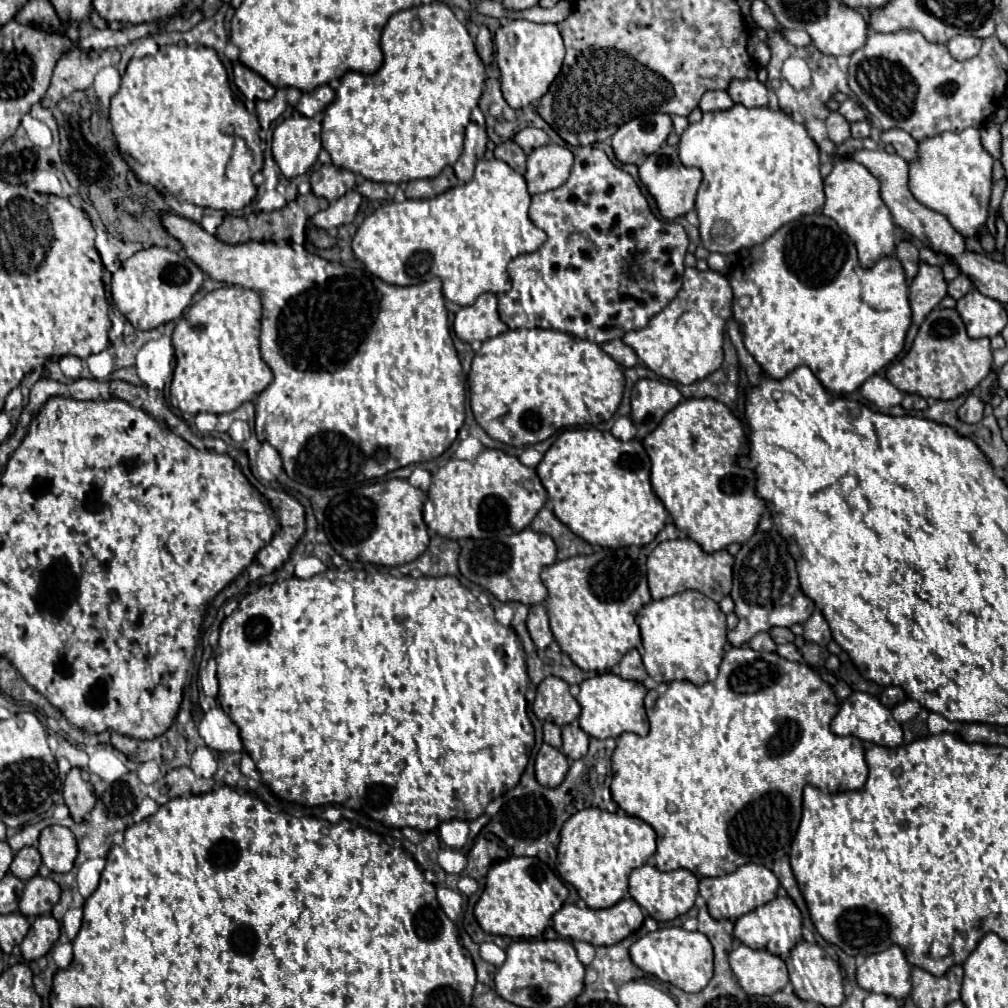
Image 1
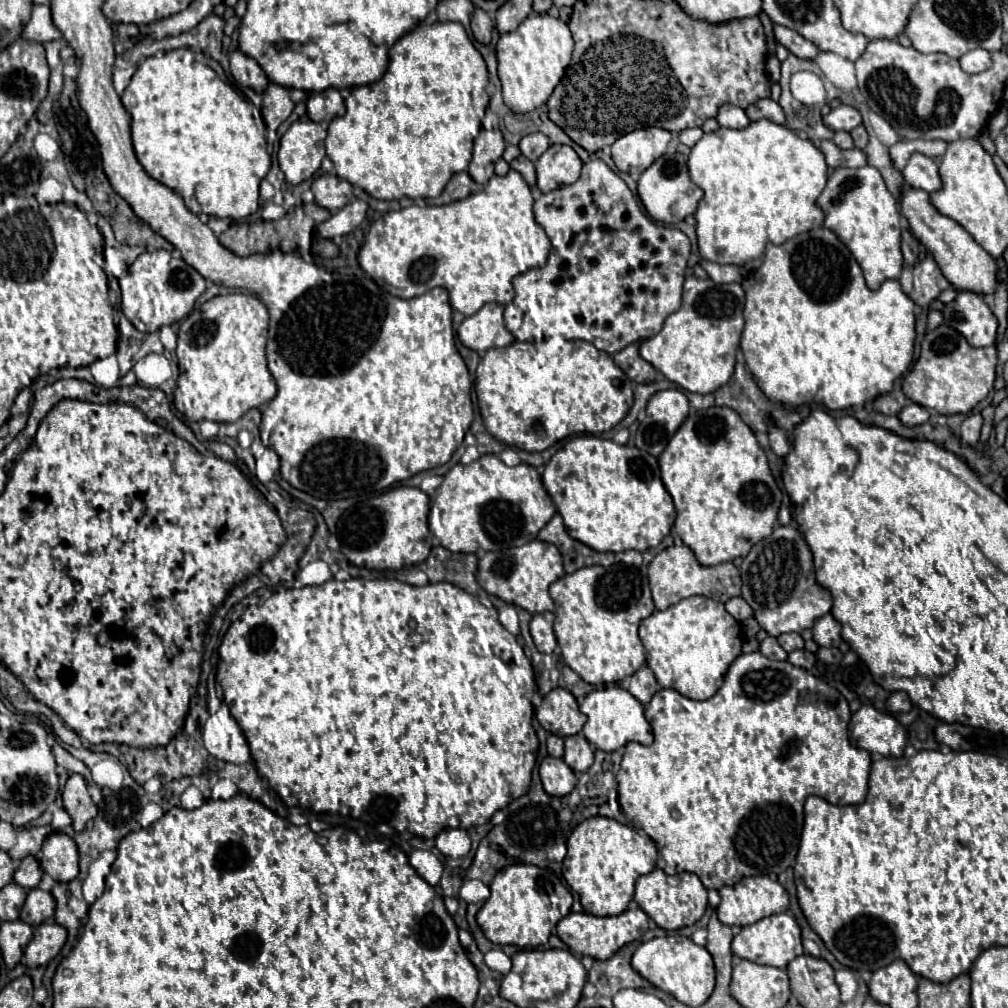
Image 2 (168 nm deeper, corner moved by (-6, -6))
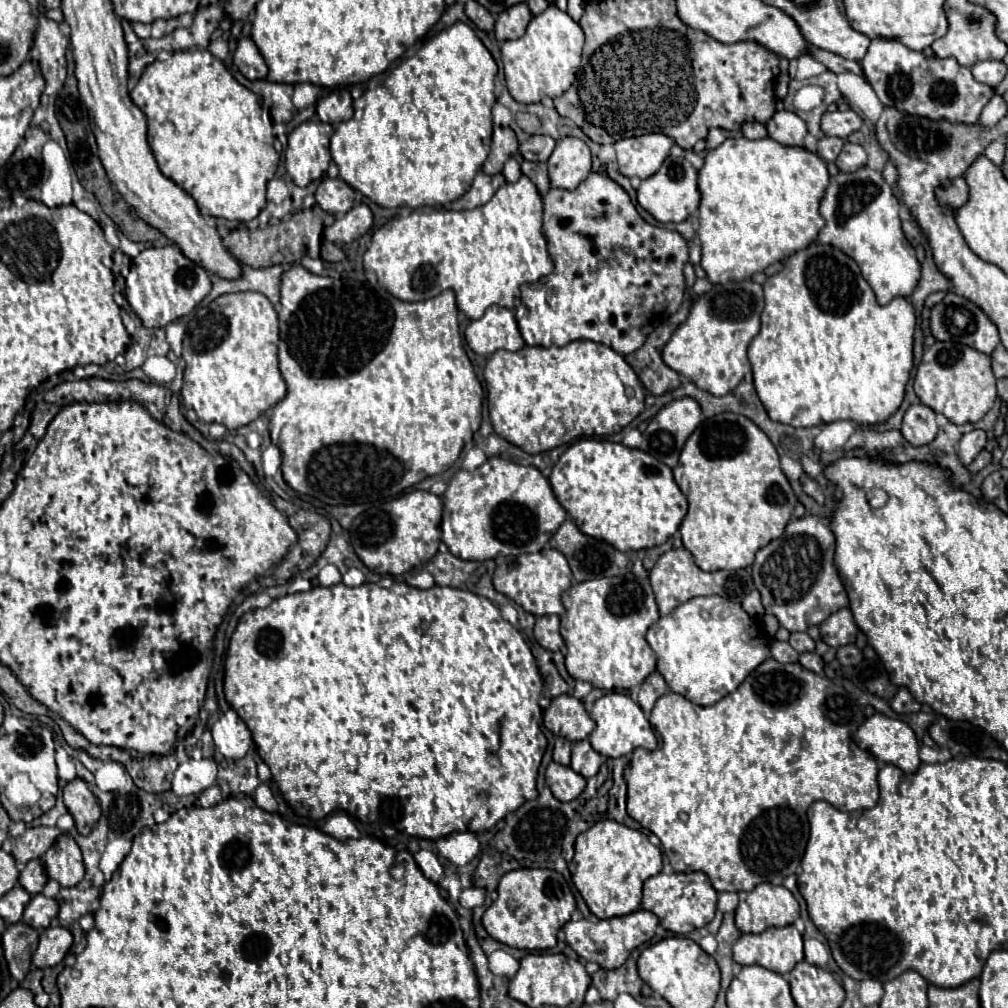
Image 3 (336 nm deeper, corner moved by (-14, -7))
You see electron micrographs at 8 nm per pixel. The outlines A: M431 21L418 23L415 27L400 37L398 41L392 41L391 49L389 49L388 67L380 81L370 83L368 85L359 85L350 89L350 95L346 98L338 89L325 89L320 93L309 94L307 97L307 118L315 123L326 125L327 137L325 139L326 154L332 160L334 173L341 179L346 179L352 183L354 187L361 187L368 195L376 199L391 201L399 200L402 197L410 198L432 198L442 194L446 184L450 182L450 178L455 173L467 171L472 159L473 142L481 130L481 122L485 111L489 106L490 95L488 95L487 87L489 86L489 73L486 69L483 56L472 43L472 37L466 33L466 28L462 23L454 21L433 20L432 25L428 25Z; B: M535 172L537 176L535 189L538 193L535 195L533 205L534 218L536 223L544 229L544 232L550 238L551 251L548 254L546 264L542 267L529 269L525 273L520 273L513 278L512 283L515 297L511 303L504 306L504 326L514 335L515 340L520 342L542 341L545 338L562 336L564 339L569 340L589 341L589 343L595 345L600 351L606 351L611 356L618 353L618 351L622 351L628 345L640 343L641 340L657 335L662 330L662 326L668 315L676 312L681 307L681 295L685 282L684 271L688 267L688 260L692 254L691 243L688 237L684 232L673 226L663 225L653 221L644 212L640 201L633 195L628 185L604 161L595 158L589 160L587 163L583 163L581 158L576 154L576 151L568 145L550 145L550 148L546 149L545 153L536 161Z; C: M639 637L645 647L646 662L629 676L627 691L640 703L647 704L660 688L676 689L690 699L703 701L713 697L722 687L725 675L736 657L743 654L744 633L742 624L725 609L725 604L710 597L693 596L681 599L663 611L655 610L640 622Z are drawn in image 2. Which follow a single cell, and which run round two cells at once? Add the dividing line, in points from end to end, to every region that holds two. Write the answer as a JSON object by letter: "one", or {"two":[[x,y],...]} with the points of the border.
{"A":{"two":[[345,98],[345,111],[341,115],[335,116],[327,125]]},"B":{"two":[[583,163],[576,180],[548,192],[538,193]]},"C":{"two":[[645,664],[650,667],[655,681],[661,687]]}}

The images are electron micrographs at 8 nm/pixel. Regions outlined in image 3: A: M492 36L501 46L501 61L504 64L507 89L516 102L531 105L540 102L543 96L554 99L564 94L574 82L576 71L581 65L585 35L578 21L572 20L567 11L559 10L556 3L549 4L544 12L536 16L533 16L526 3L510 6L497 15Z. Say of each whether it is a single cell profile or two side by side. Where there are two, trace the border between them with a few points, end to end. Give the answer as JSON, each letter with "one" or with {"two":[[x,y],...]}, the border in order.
{"A":{"two":[[533,16],[520,37],[504,40],[500,44]]}}

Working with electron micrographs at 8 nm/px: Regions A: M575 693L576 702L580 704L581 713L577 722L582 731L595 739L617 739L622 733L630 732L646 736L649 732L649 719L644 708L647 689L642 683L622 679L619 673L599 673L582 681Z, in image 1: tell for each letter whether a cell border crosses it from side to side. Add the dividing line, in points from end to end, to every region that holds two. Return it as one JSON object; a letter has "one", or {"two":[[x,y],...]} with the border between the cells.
{"A":"one"}

